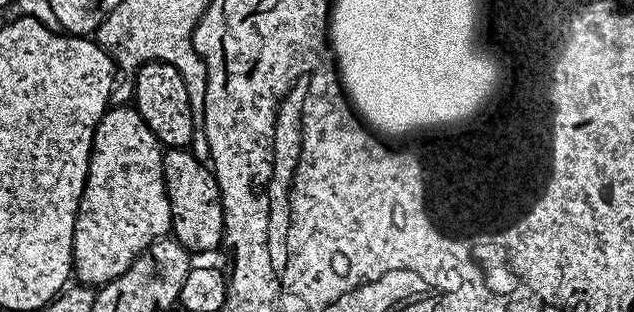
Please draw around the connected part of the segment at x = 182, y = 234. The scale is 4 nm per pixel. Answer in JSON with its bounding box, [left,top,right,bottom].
[162,147,224,253]

